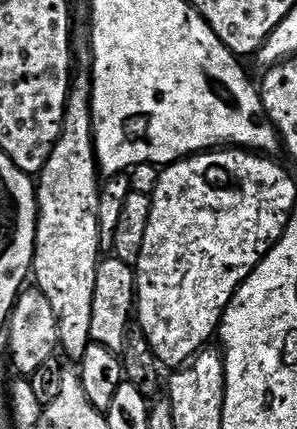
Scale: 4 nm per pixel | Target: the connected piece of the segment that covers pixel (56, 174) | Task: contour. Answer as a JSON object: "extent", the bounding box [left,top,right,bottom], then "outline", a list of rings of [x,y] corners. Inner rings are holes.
{"extent":[32,19,103,362],"outline":[[[85,19],[72,24],[72,64],[77,71],[70,81],[70,97],[62,123],[62,136],[48,162],[36,176],[38,229],[32,280],[48,298],[56,314],[58,347],[70,362],[80,362],[92,343],[92,297],[96,295],[96,270],[103,255],[100,230],[100,169],[94,149],[92,72],[94,51]],[[79,68],[79,72],[78,72]],[[70,359],[70,360],[68,360]]]}

